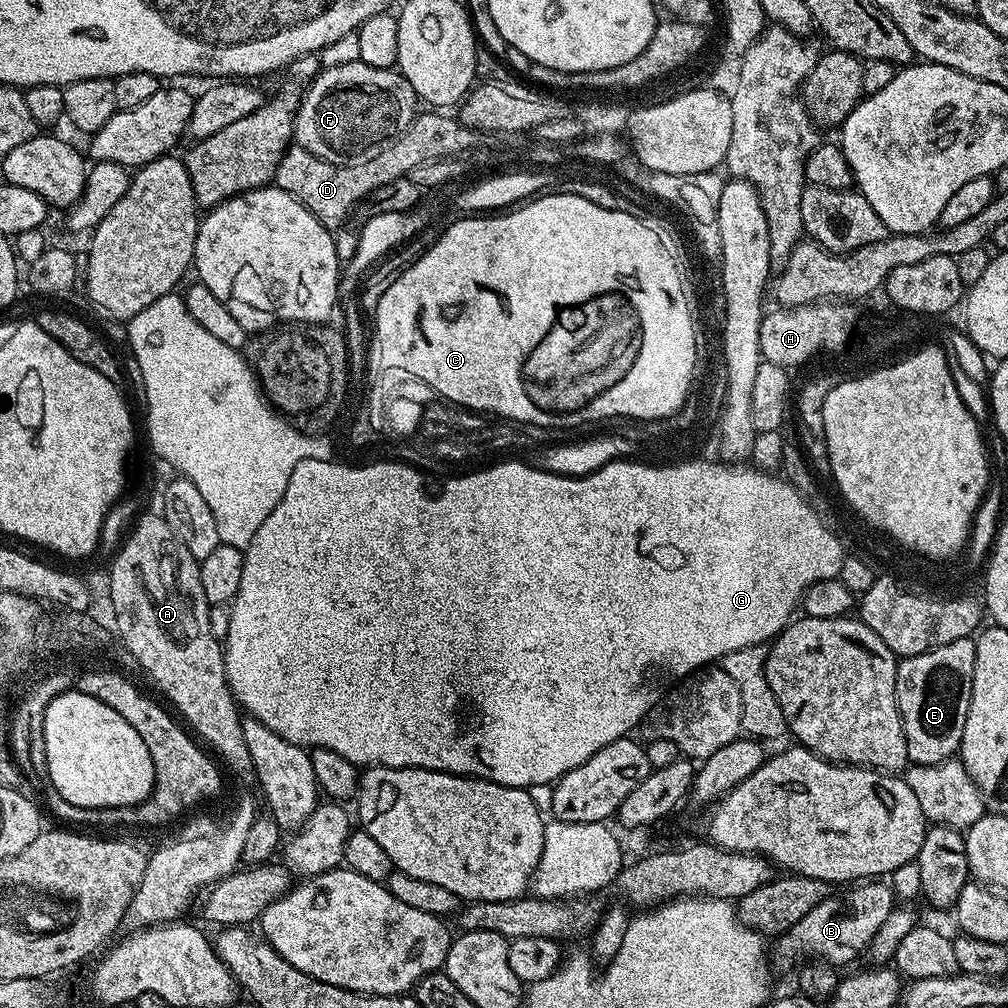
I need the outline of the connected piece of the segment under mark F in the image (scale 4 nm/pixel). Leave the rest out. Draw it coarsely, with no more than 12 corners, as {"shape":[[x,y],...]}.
{"shape":[[323,69],[295,114],[299,147],[361,164],[418,115],[399,71]]}

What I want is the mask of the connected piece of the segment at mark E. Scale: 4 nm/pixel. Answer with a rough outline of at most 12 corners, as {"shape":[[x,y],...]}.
{"shape":[[976,641],[901,659],[912,764],[959,753]]}

